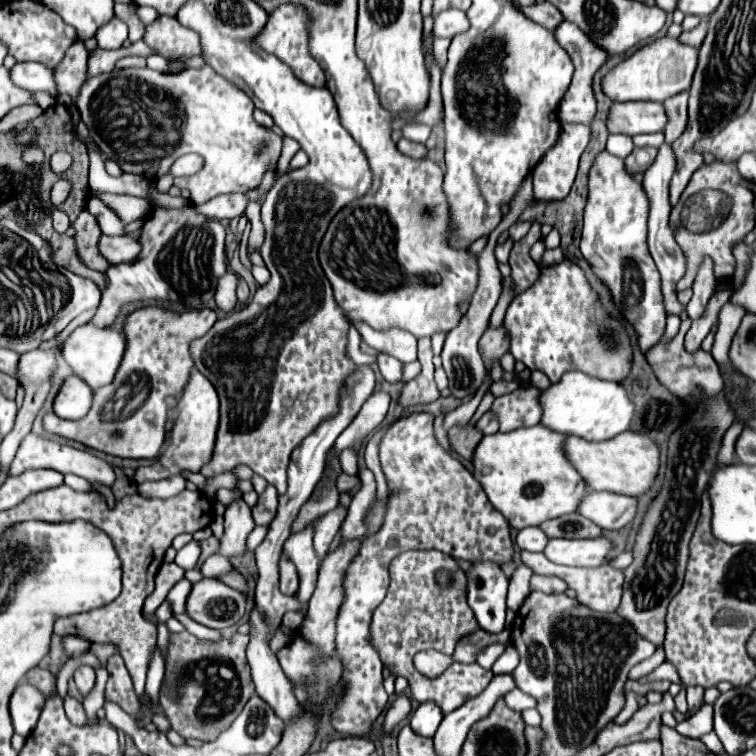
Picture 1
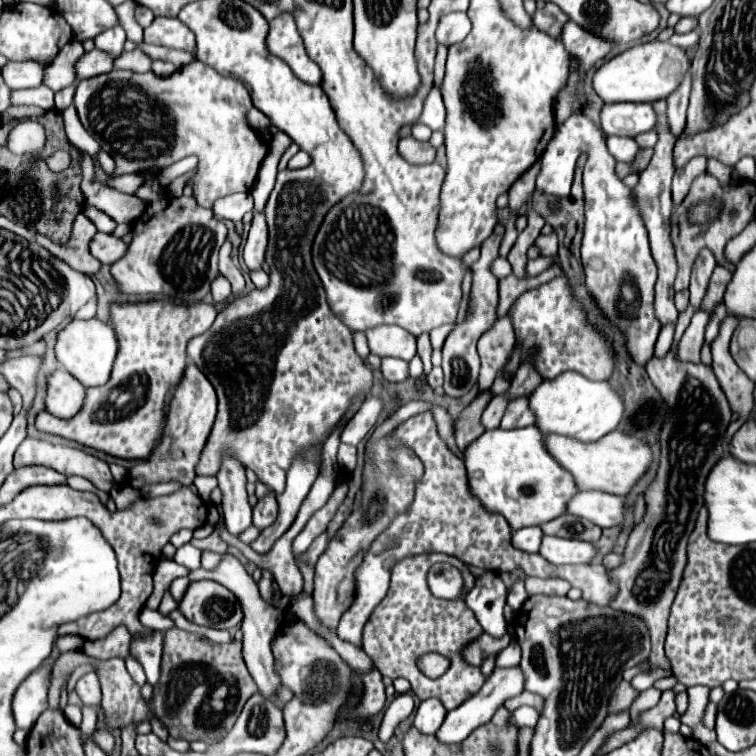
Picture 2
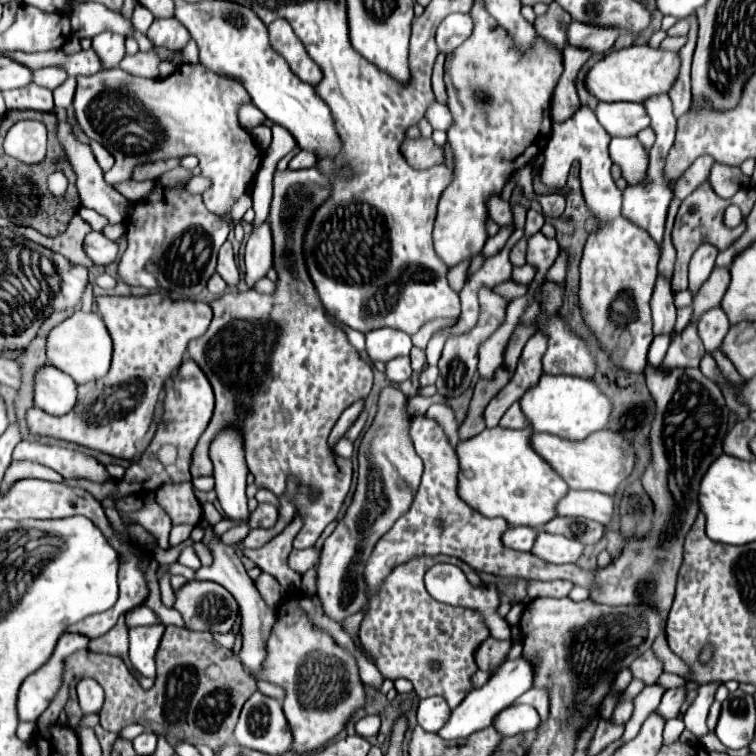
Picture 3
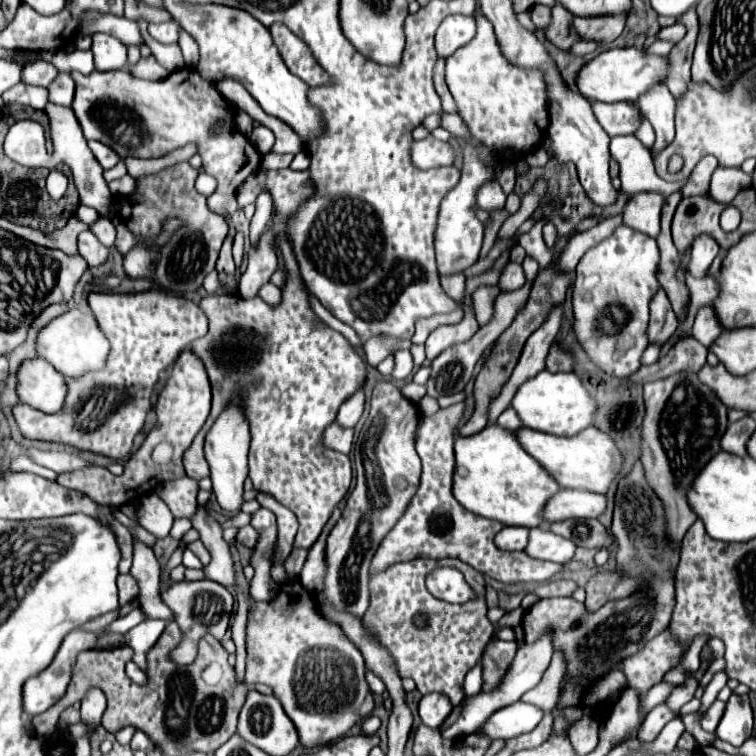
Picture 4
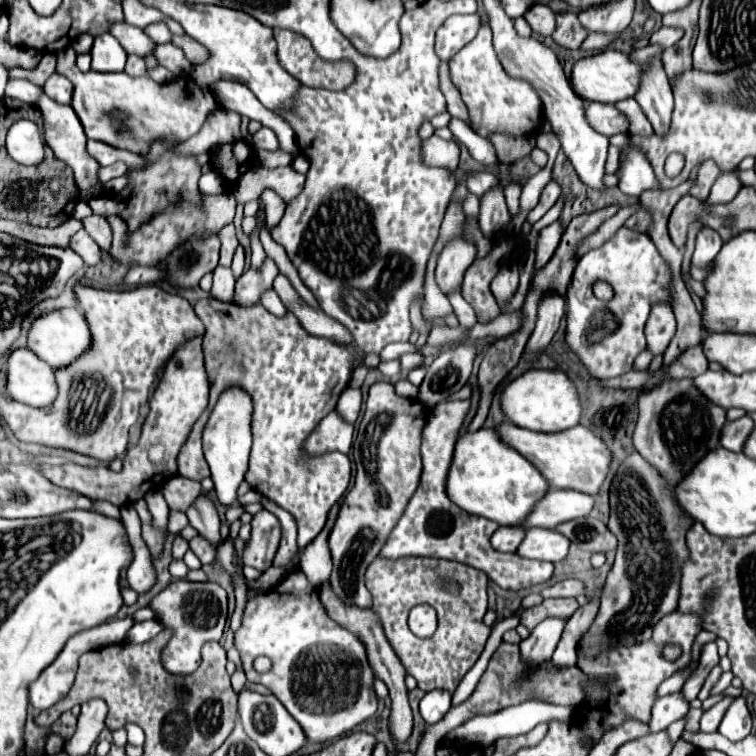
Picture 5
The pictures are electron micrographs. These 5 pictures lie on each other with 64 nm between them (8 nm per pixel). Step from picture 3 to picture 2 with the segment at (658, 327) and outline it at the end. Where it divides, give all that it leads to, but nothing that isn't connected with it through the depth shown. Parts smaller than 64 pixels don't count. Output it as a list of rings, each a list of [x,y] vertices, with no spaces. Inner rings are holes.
[[[666,100],[654,102],[654,112],[658,112],[658,144],[654,146],[654,156],[648,164],[646,170],[640,172],[640,180],[634,186],[634,196],[638,196],[638,210],[642,212],[642,222],[646,224],[646,230],[650,234],[650,246],[652,246],[652,256],[658,266],[658,282],[656,282],[656,298],[654,298],[654,312],[658,316],[658,322],[662,326],[674,324],[679,312],[674,306],[674,288],[672,282],[676,278],[676,256],[674,256],[674,246],[670,242],[670,212],[672,212],[672,194],[670,194],[670,184],[674,176],[674,162],[672,162],[672,148],[676,142],[676,136],[670,132],[666,124]]]

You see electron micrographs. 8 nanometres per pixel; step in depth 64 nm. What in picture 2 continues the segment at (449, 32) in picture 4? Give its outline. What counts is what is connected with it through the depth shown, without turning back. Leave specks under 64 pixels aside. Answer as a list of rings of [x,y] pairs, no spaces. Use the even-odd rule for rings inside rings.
[[[452,12],[440,20],[436,30],[436,40],[438,44],[444,44],[450,48],[462,42],[468,36],[468,32],[470,32],[470,18],[464,12]]]

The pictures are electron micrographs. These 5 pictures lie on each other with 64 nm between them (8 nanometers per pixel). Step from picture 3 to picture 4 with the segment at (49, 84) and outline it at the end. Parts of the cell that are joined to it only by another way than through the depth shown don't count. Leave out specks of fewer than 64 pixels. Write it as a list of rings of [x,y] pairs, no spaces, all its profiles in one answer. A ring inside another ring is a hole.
[[[34,62],[32,68],[22,70],[22,82],[34,86],[48,86],[56,78],[58,70],[50,62]]]

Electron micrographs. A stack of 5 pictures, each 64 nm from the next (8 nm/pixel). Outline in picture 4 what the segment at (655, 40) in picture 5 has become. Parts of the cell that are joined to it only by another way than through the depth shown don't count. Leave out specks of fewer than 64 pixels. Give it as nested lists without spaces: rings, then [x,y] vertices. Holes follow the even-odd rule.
[[[672,24],[672,26],[666,26],[666,28],[660,28],[660,32],[656,34],[658,40],[666,40],[666,42],[678,42],[682,40],[682,36],[686,34],[686,28],[682,24]]]

